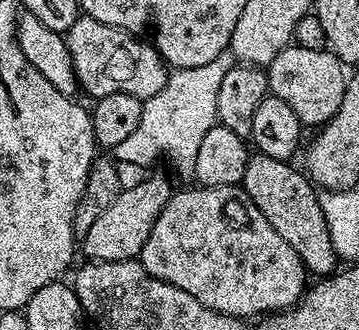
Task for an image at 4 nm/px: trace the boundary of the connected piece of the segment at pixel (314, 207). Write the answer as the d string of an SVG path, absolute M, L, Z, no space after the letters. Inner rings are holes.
M254 152L247 163L247 171L243 171L241 185L249 196L249 205L261 213L263 219L267 219L271 227L275 227L275 231L279 231L287 247L293 248L295 255L299 255L306 270L312 276L314 273L314 278L320 279L330 276L338 268L339 254L337 246L331 243L325 222L321 219L321 203L315 186L298 169L289 161L271 159L271 155Z

